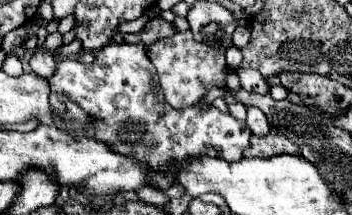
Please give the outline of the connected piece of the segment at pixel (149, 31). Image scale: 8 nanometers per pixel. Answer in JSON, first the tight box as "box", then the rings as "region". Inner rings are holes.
{"box":[123,18,177,50],"region":[[[151,18],[141,32],[137,34],[123,34],[123,42],[127,44],[145,44],[145,50],[149,50],[151,44],[155,44],[159,38],[169,38],[173,36],[177,30],[173,28],[173,24],[165,22],[163,18]]]}

